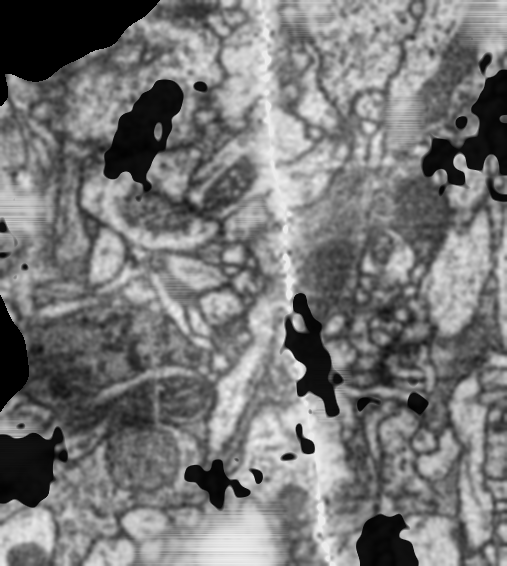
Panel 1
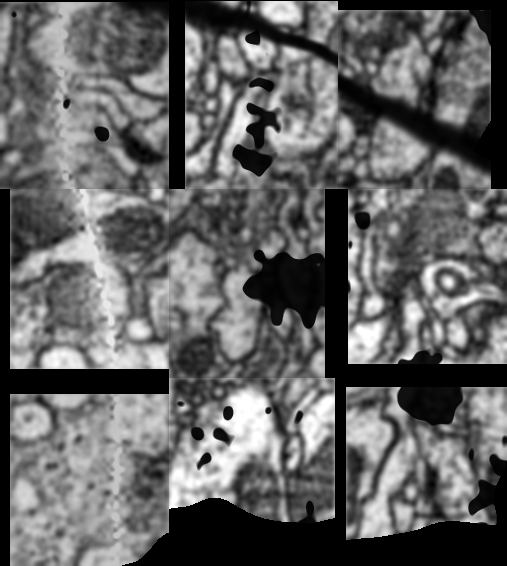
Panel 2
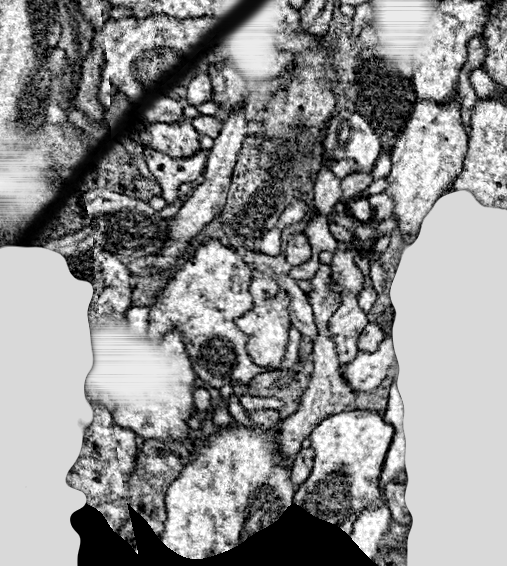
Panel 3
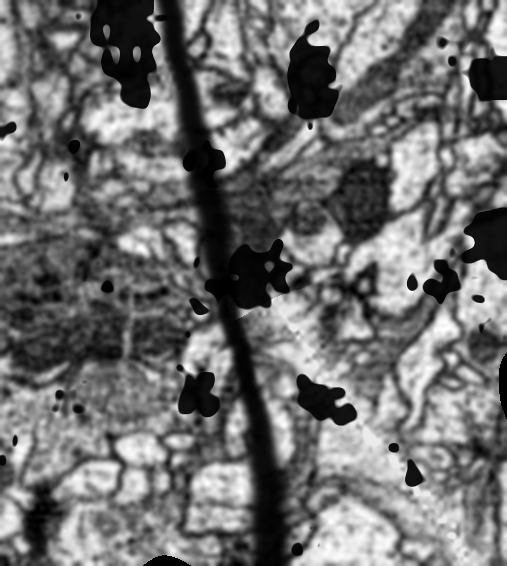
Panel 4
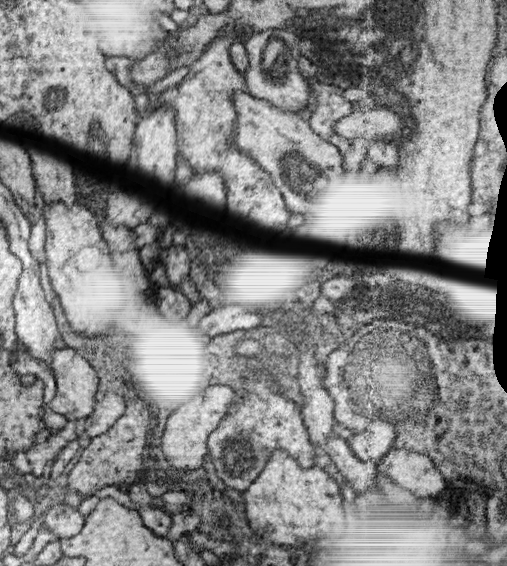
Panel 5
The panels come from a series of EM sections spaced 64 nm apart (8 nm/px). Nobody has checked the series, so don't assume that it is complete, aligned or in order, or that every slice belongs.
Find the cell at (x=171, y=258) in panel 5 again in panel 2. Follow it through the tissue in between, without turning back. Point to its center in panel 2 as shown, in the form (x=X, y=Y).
(x=272, y=247)

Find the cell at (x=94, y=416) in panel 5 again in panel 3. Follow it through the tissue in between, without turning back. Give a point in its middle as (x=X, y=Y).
(x=370, y=338)

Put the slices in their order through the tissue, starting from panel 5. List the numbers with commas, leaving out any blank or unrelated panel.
5, 4, 1, 3, 2

